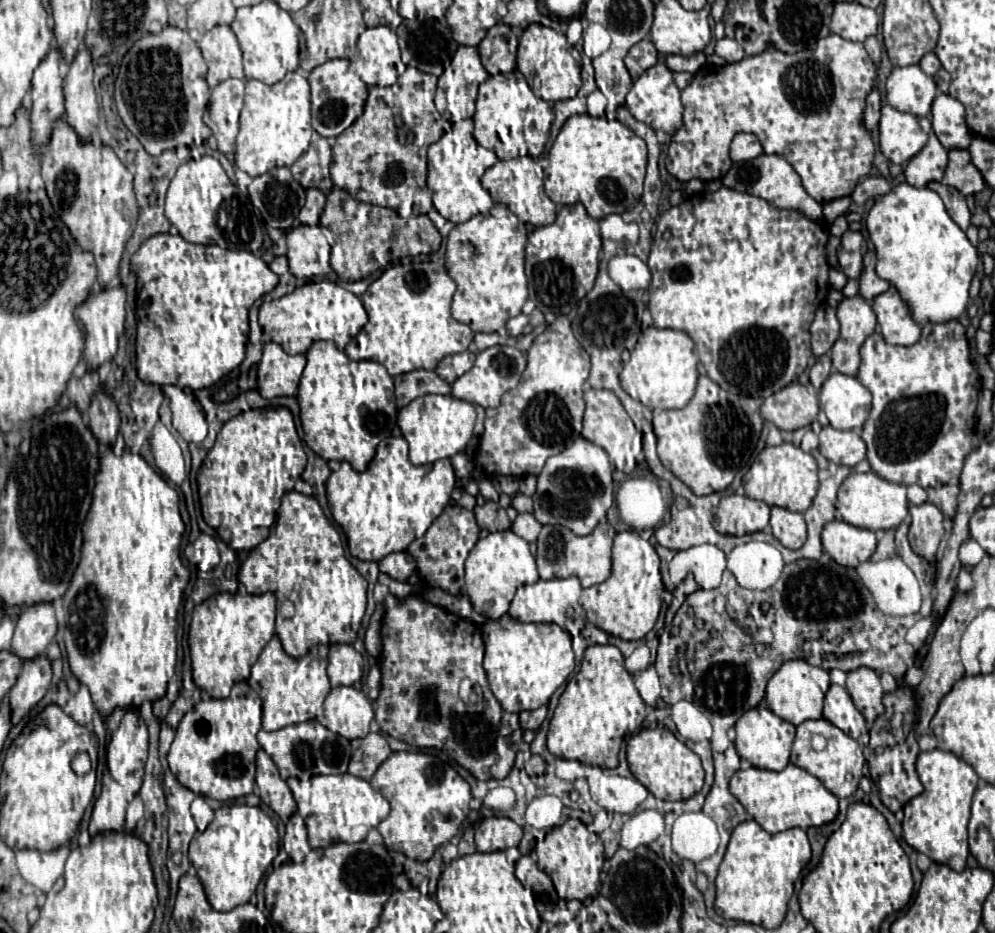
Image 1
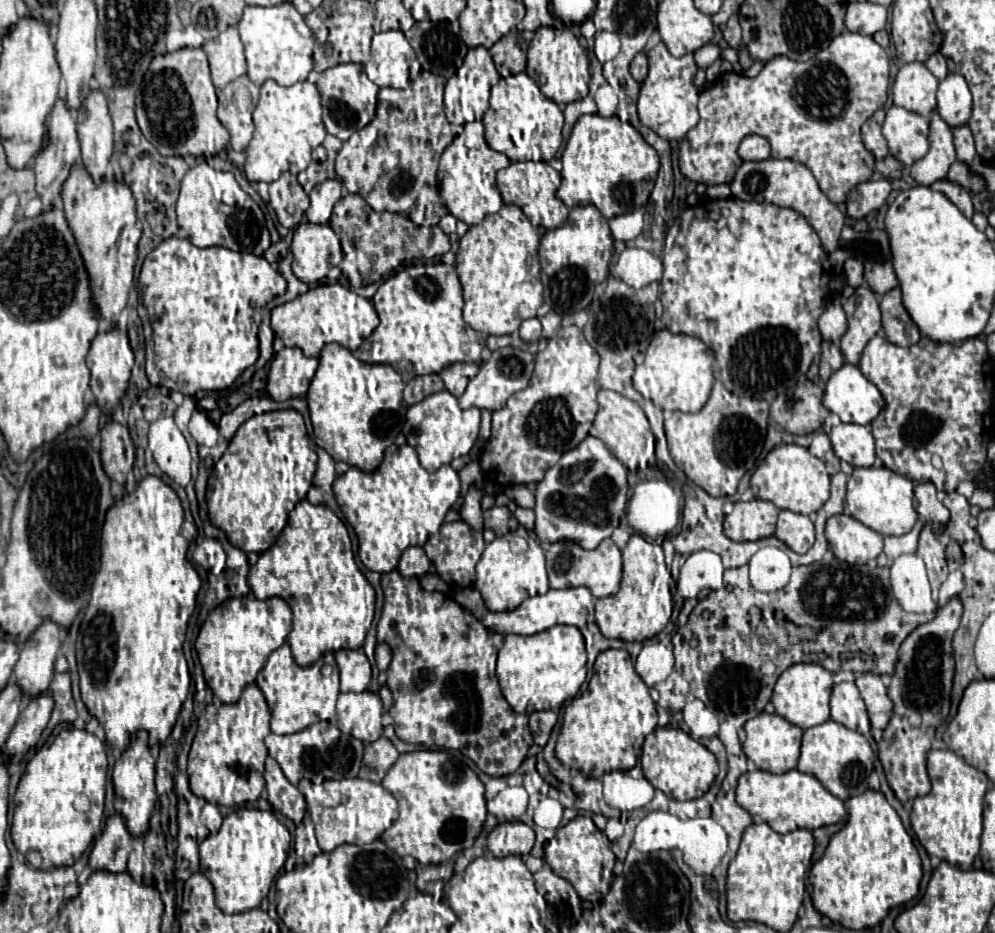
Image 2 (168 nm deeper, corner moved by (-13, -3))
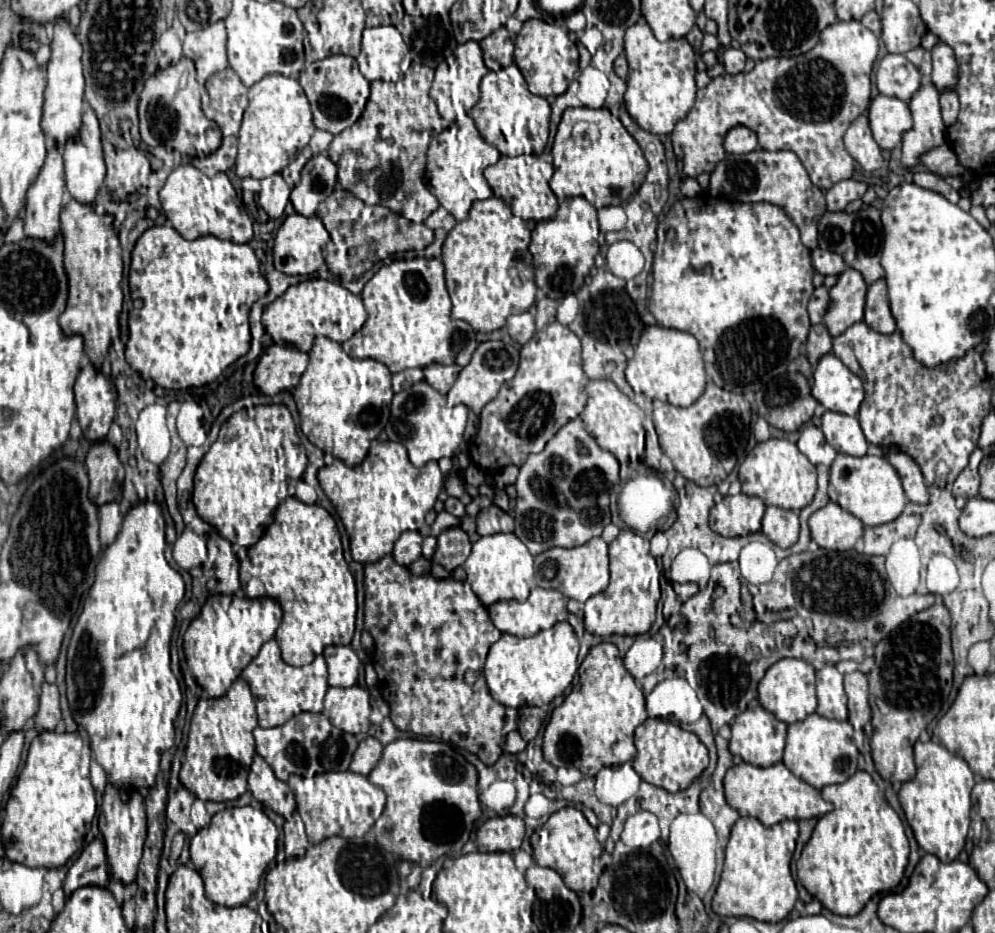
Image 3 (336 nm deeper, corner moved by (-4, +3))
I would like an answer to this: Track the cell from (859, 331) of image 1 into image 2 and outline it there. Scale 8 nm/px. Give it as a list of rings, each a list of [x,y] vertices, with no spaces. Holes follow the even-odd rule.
[[[867,285],[857,287],[843,309],[847,313],[847,331],[843,333],[839,347],[845,359],[857,365],[865,343],[881,329],[881,311],[875,293]]]

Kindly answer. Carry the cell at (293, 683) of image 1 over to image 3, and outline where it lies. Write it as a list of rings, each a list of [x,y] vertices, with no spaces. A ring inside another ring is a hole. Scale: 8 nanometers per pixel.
[[[274,639],[262,645],[260,653],[252,659],[252,663],[242,671],[242,679],[250,685],[252,695],[256,699],[256,711],[258,711],[258,725],[260,727],[276,727],[292,719],[294,715],[300,715],[304,711],[320,713],[324,707],[324,695],[328,691],[326,681],[326,661],[322,655],[316,655],[310,665],[304,667],[292,667],[282,661],[280,647]]]

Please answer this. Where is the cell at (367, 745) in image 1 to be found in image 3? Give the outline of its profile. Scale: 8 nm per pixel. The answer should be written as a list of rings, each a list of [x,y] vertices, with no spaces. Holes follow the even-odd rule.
[[[376,737],[362,739],[354,757],[352,757],[350,771],[360,773],[360,775],[368,775],[374,769],[374,765],[380,761],[382,751],[384,751],[384,745]]]

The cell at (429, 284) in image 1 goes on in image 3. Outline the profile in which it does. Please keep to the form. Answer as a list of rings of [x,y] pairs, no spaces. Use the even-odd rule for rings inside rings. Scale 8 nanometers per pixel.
[[[400,259],[390,265],[384,265],[378,269],[378,273],[366,283],[362,291],[362,301],[368,311],[368,321],[364,327],[346,343],[342,343],[344,351],[350,357],[362,359],[372,357],[380,363],[384,363],[392,373],[398,373],[408,367],[426,367],[432,363],[442,365],[468,365],[472,353],[476,351],[476,333],[468,323],[456,321],[450,315],[450,297],[446,291],[446,279],[444,279],[444,263],[442,259]]]

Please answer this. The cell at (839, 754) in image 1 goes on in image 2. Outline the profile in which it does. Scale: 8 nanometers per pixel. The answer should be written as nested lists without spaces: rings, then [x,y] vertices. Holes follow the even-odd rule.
[[[829,719],[821,725],[815,725],[803,731],[803,745],[801,745],[801,757],[799,757],[797,769],[801,773],[813,775],[815,779],[821,781],[821,785],[829,793],[845,801],[853,795],[861,795],[867,791],[869,787],[867,779],[873,769],[873,757],[875,753],[871,751],[869,741],[861,733],[851,731]]]

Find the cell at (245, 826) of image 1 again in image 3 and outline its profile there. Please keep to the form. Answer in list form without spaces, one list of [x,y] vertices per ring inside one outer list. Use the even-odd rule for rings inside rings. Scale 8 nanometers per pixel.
[[[248,805],[248,807],[232,807],[232,809],[224,809],[224,811],[216,813],[212,817],[210,825],[200,829],[189,840],[190,860],[194,869],[204,879],[206,897],[212,903],[224,905],[224,907],[246,905],[250,901],[250,897],[256,893],[256,889],[260,885],[260,877],[264,875],[266,867],[276,857],[276,843],[278,843],[278,829],[276,829],[276,825],[268,819],[268,815],[262,809],[254,809],[254,807]]]

